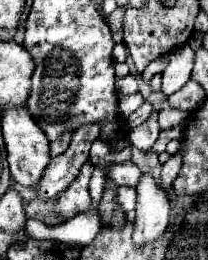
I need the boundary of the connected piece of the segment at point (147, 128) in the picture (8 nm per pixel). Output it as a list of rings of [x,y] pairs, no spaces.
[[[154,107],[150,119],[144,121],[142,125],[130,129],[130,135],[128,137],[130,137],[132,147],[136,147],[140,151],[150,151],[150,147],[158,139],[158,133],[160,133],[160,127],[158,127],[158,109]]]

